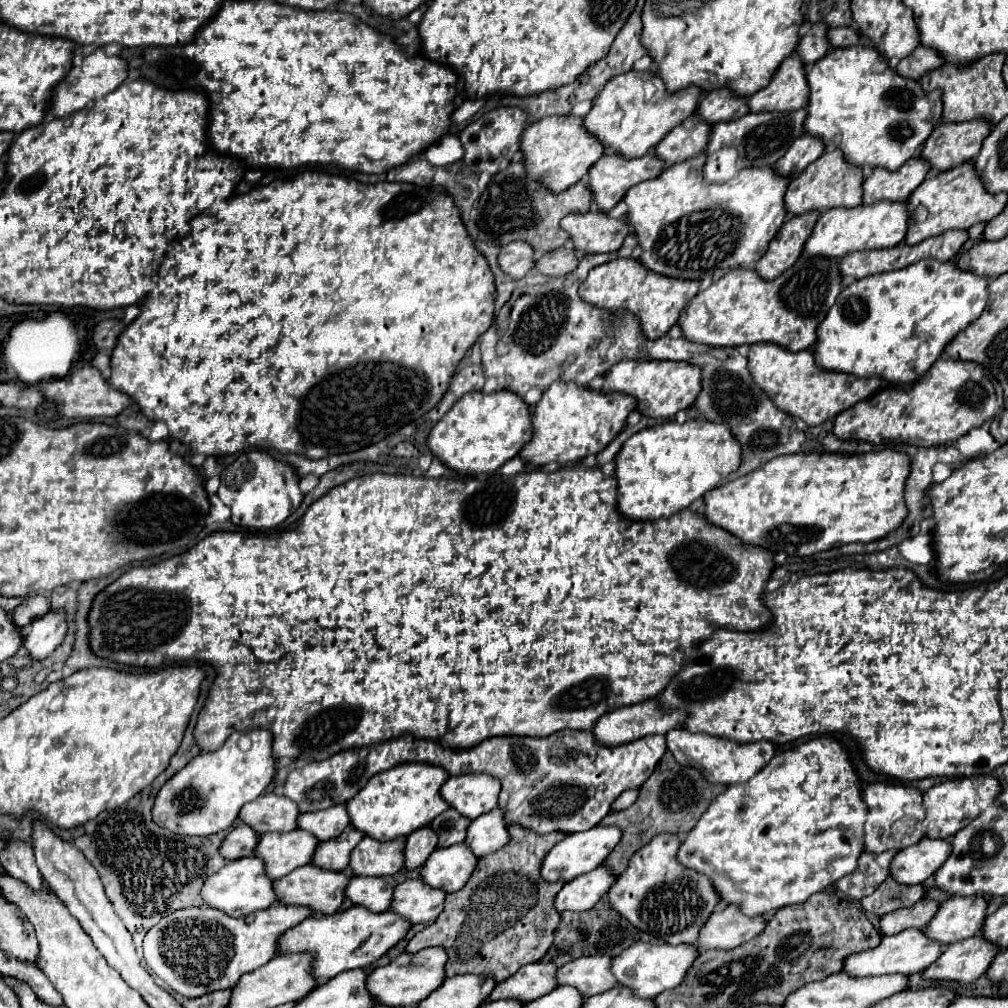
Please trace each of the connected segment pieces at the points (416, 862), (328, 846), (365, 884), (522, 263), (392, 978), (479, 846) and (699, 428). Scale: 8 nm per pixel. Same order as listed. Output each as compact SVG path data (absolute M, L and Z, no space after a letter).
M423 826L415 830L415 834L409 834L407 846L405 846L405 868L413 870L425 864L427 856L437 848L437 834L431 826Z
M347 828L343 834L339 834L337 838L331 838L327 842L319 844L319 850L315 852L313 864L321 866L321 868L331 868L335 872L341 872L349 866L351 862L351 852L353 848L365 838L365 832L357 830L357 828Z
M353 876L347 886L347 898L371 912L387 912L393 900L393 886L383 878Z
M511 242L499 254L501 270L511 278L523 278L535 266L535 250L527 242Z
M443 946L425 948L415 954L403 952L387 966L381 966L369 974L367 990L377 998L379 1004L417 1006L421 1000L425 1000L431 992L435 992L445 982L445 964L447 964L447 952L443 950Z
M493 808L491 812L475 818L467 830L465 844L475 850L475 856L487 856L509 842L509 830L503 818L501 808Z
M689 418L683 424L667 420L631 436L617 454L617 504L629 520L669 518L713 490L741 464L741 444L725 424Z

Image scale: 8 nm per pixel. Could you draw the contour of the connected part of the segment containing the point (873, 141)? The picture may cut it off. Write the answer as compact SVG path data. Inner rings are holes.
M857 44L857 46L849 46L849 48L833 48L831 52L827 52L819 62L815 62L811 66L811 70L807 72L807 82L809 82L809 88L811 88L811 96L809 96L809 106L807 106L807 120L805 120L805 132L807 134L813 134L813 136L819 136L823 138L823 142L829 146L829 148L841 148L845 158L851 162L851 164L857 164L857 166L883 166L887 170L897 170L899 166L903 166L913 154L917 154L919 146L923 146L923 142L929 138L929 134L933 132L933 128L937 126L939 118L941 118L941 92L939 90L933 90L931 94L925 92L921 88L921 84L917 80L909 80L909 78L903 78L895 72L891 72L891 66L887 64L887 60L883 60L883 56L871 48L871 46L863 46L863 44Z

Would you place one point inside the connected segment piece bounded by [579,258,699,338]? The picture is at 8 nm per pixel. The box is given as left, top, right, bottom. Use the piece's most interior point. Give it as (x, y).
(623, 283)

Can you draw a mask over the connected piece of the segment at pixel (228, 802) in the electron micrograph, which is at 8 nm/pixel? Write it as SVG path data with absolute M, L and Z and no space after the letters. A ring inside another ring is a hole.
M269 730L233 732L221 748L191 758L189 764L159 790L153 806L155 822L183 836L211 836L231 828L241 806L261 796L275 778L277 760L273 758L271 744L273 734Z

